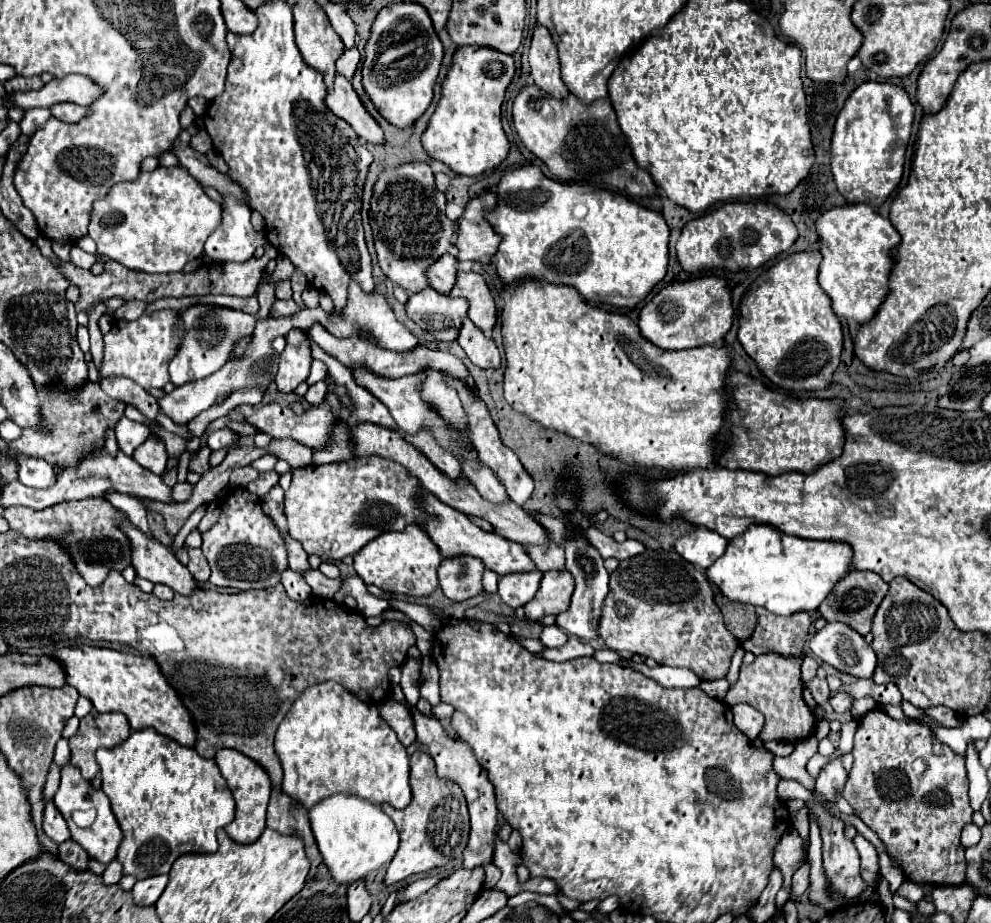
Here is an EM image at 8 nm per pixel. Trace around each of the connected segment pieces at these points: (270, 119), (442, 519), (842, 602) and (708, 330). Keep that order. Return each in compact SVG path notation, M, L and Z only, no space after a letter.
M270 1L270 3L264 3L262 7L256 9L258 13L258 29L252 33L252 35L234 35L234 33L228 33L226 41L228 41L228 47L230 47L230 53L232 53L232 59L230 59L230 65L228 65L228 75L226 75L226 89L222 95L218 95L216 99L212 99L212 103L208 105L208 111L204 115L204 125L206 125L206 131L208 135L212 137L212 143L216 149L220 149L224 161L228 163L230 167L230 177L234 181L238 181L246 193L248 193L248 199L250 199L250 209L256 209L262 213L264 221L266 221L266 239L276 247L280 249L280 253L284 253L292 265L304 273L306 281L310 287L314 289L322 289L326 295L330 295L330 299L334 301L334 309L336 311L342 311L346 301L348 301L348 285L350 281L358 283L362 287L362 291L366 293L372 293L374 291L374 279L372 279L372 259L370 259L370 253L366 249L366 241L364 241L364 229L362 229L362 219L360 219L360 209L362 209L362 193L364 193L364 183L366 183L366 177L368 177L368 169L374 161L372 153L360 145L358 141L358 135L356 131L344 121L344 119L338 119L328 107L326 107L326 95L328 95L328 89L322 81L322 73L314 71L312 67L306 67L306 63L302 61L300 57L300 51L294 43L294 31L292 31L292 9L284 3L284 1Z
M432 493L426 495L424 499L424 507L430 515L434 515L432 519L428 519L428 523L424 525L424 531L430 535L430 539L440 547L442 557L456 557L456 555L472 555L472 557L480 557L486 565L486 569L496 571L500 577L502 575L510 575L510 573L526 573L526 571L536 571L538 567L534 567L534 561L530 559L526 547L514 543L514 541L506 541L496 533L486 533L482 531L478 525L474 525L468 515L440 503Z
M850 569L846 577L838 583L838 587L830 591L830 595L824 599L824 603L818 607L816 613L820 613L826 621L842 621L852 629L856 629L860 635L866 635L872 627L872 617L880 601L886 597L886 591L888 591L888 583L882 581L878 575L874 575L872 571Z
M698 277L684 283L670 283L642 307L638 327L652 345L664 351L716 343L732 327L730 289L722 277Z

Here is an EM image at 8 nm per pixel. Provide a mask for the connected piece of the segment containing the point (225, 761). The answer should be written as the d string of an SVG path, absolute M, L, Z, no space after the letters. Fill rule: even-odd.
M220 749L214 757L222 777L226 779L234 799L236 799L236 819L226 827L226 833L236 843L254 843L266 827L266 805L270 799L270 777L264 767L256 765L254 759L238 753L236 749Z

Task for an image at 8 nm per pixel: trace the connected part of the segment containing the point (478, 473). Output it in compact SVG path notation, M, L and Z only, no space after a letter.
M462 463L462 473L476 485L478 493L490 503L504 503L508 499L506 489L496 479L496 475L482 463Z

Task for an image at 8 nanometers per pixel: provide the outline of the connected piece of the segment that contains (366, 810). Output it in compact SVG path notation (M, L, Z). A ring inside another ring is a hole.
M334 795L322 799L308 811L308 817L318 849L336 883L350 885L364 879L370 871L388 865L398 851L400 839L392 819L386 817L378 805L366 803L354 795Z

